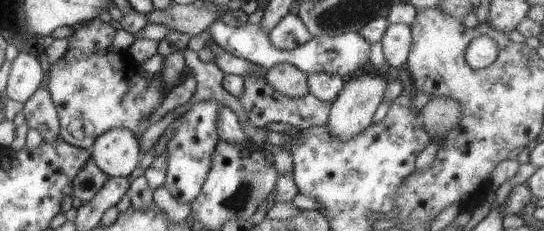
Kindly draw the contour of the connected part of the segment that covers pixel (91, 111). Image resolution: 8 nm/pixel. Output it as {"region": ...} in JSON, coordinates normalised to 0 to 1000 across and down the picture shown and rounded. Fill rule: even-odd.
{"region":[[[184,82],[138,134],[127,160],[123,229],[90,299],[85,385],[108,511],[108,602],[127,628],[165,649],[171,615],[208,554],[250,558],[261,506],[278,498],[298,450],[309,403],[342,346],[342,264],[335,225],[309,238],[298,312],[283,325],[292,338],[276,355],[270,329],[257,333],[257,286],[243,260],[235,221],[202,229],[197,221],[210,173],[211,130]],[[307,364],[309,385],[298,377]]]}

